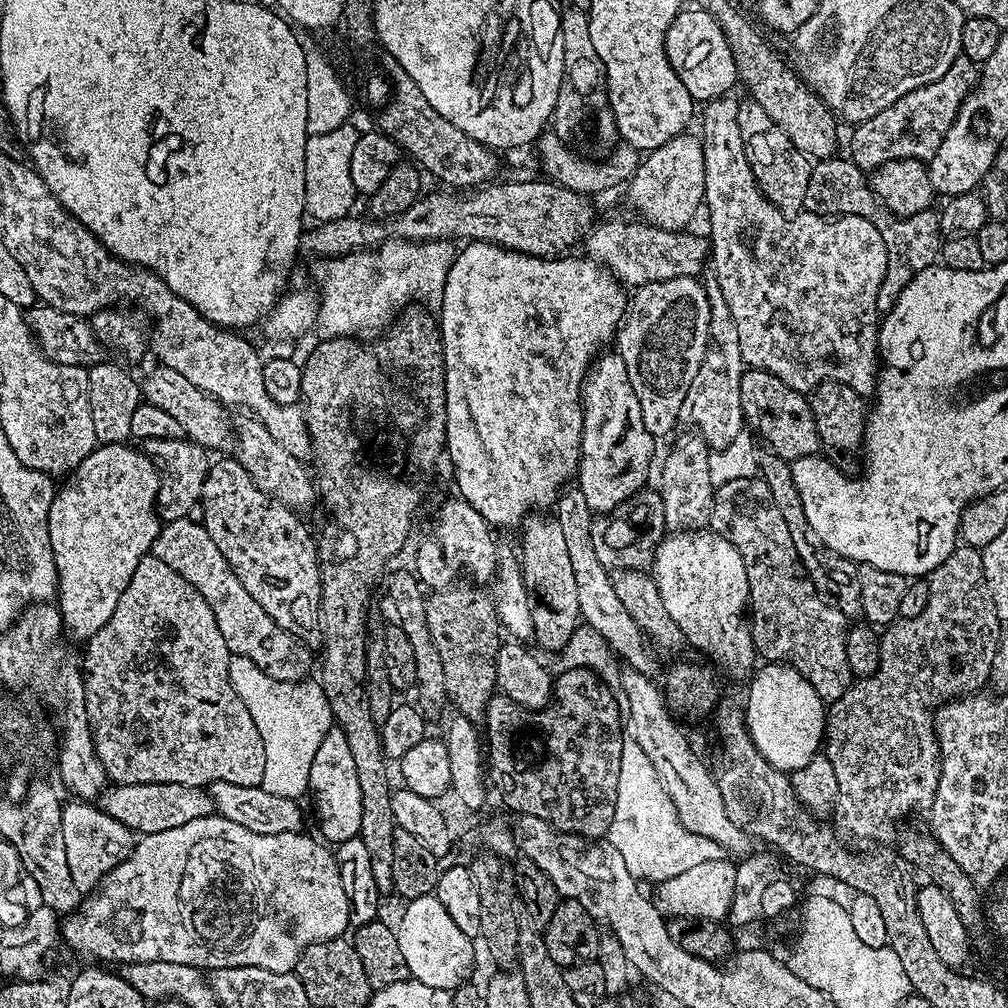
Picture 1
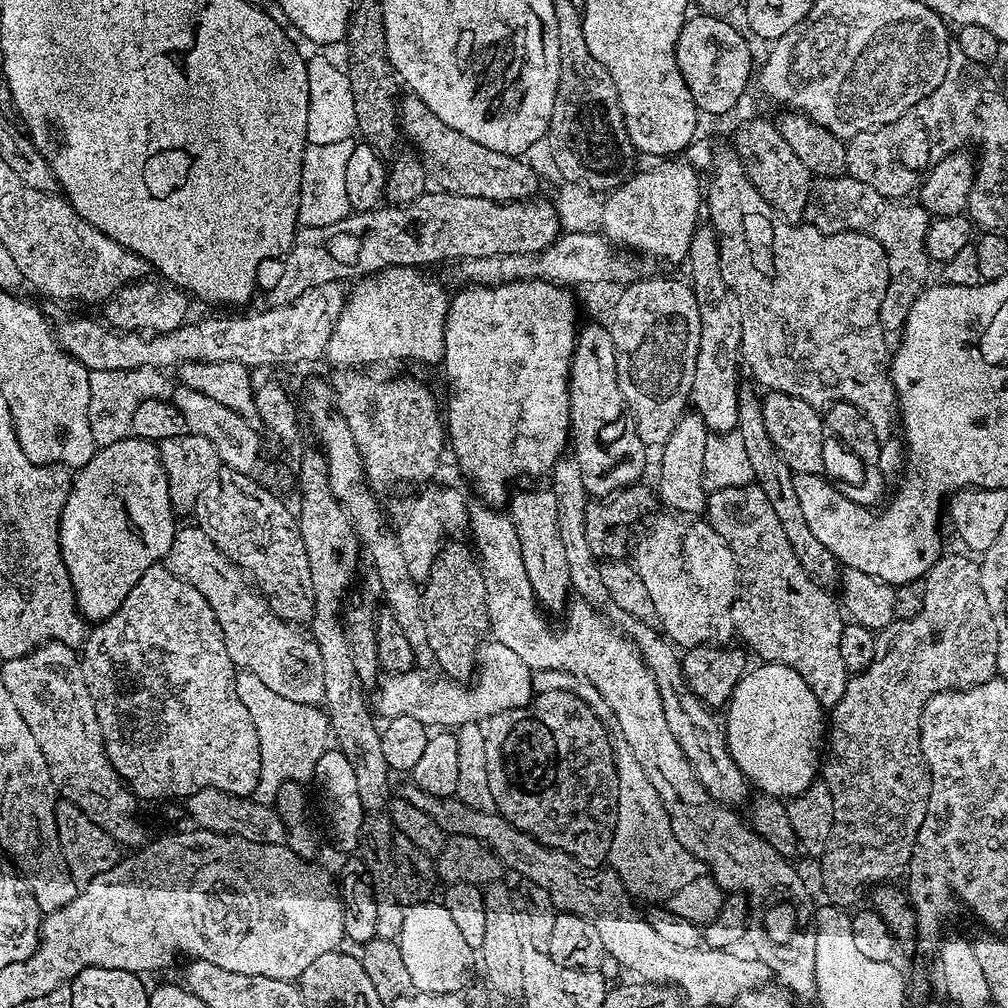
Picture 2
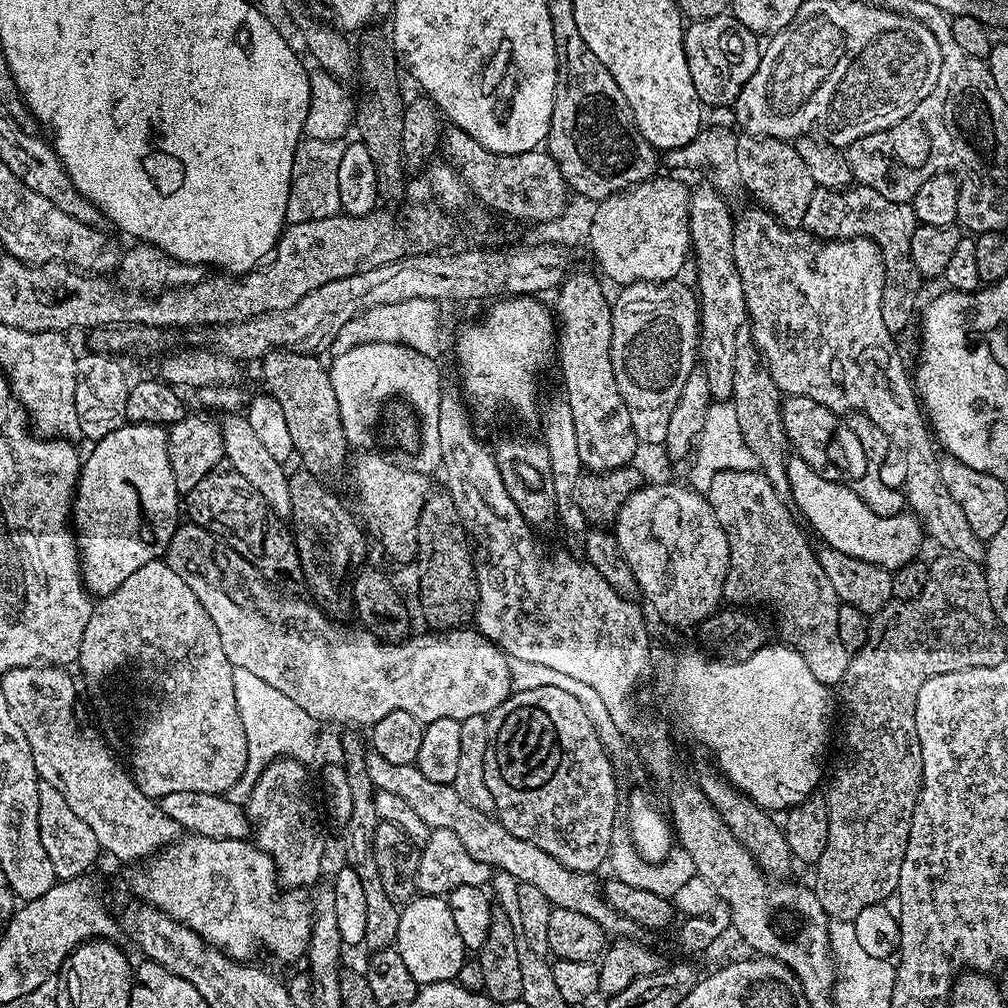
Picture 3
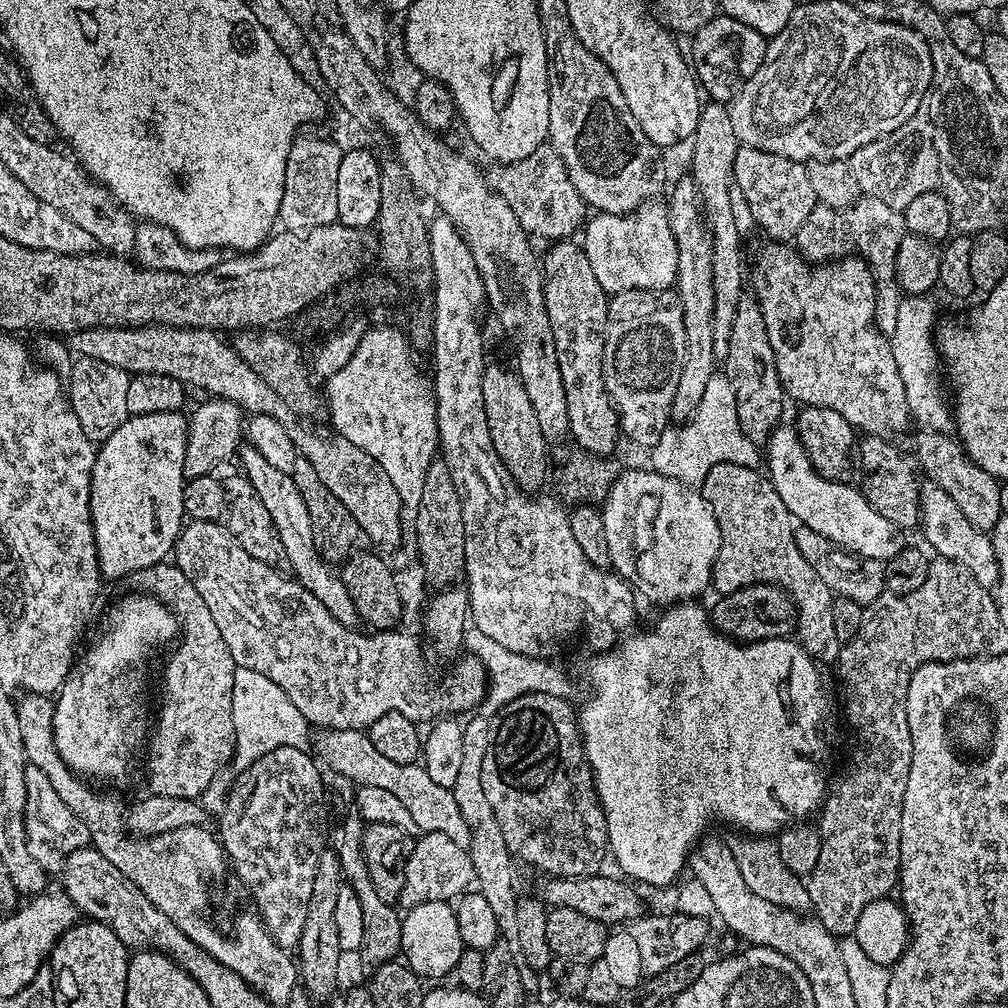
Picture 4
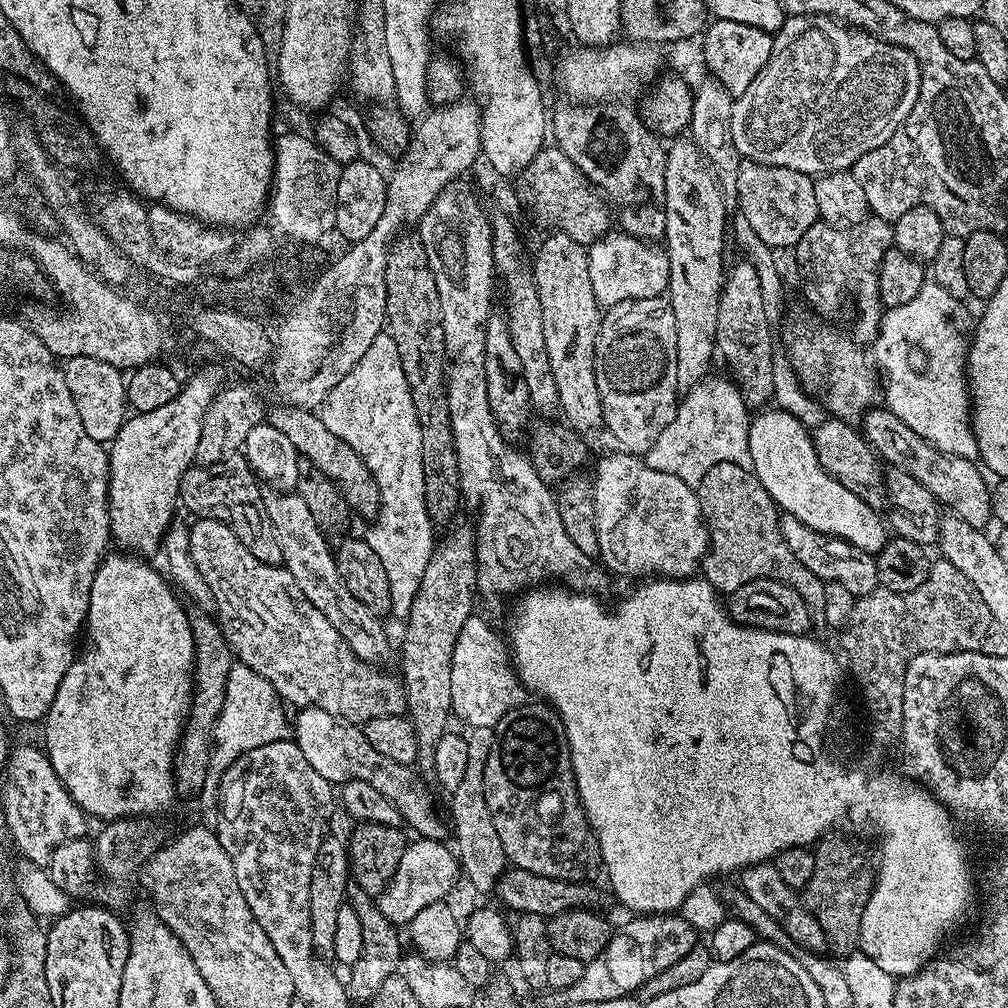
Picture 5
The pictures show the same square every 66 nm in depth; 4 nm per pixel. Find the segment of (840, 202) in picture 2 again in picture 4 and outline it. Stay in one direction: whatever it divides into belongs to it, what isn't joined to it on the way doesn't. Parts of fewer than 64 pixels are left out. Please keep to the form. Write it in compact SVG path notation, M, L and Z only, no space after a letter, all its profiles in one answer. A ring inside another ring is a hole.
M861 195L859 200L843 210L837 210L818 202L814 210L810 210L806 222L802 222L802 230L798 230L794 238L794 247L809 262L828 262L833 258L843 258L853 254L859 254L867 260L876 278L876 327L885 336L891 338L894 334L894 326L898 326L898 308L902 299L900 284L896 280L896 255L904 235L906 235L906 229L904 213L901 209L886 206L886 202L873 196Z

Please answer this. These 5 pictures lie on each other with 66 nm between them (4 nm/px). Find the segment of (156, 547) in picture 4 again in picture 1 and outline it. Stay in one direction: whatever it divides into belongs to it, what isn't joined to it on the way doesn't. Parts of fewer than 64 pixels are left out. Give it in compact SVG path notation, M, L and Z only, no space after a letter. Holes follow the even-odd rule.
M100 444L83 462L72 469L63 481L50 506L48 529L50 530L50 550L56 563L56 586L58 589L59 619L62 628L74 639L87 642L114 614L122 590L134 578L138 562L152 551L152 543L158 538L162 521L156 515L156 495L160 485L160 476L156 472L152 459L139 447L128 448L123 444Z

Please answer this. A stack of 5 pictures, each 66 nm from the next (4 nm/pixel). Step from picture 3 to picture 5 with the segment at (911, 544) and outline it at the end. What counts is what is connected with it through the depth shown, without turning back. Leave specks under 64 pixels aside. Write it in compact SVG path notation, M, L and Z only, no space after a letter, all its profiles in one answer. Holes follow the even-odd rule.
M777 406L760 410L751 417L748 426L750 438L751 469L758 482L766 486L766 494L780 509L781 513L806 522L822 534L830 534L858 546L873 554L881 552L890 539L889 529L877 509L866 506L858 494L850 494L842 482L838 482L818 462L810 428L783 412Z

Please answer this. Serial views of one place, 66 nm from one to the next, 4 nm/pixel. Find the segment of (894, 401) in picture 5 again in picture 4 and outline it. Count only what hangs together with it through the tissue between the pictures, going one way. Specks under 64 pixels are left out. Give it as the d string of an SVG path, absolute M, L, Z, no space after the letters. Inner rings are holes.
M912 294L901 299L898 308L898 326L890 338L894 362L898 362L898 374L902 374L902 386L906 386L906 402L912 412L912 420L920 423L924 430L941 434L947 433L954 424L954 412L950 400L944 397L940 389L942 384L942 361L936 347L935 331L936 304L924 294Z

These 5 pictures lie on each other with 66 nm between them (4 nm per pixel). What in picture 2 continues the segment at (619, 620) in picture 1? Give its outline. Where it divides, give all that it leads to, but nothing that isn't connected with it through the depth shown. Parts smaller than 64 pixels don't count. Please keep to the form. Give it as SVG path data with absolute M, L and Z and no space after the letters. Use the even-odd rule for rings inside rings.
M568 454L561 458L553 466L550 479L554 498L558 498L558 530L562 530L562 542L566 545L566 562L570 565L572 588L580 591L577 593L593 606L604 606L600 605L604 603L607 605L610 599L602 582L598 557L591 552L586 540L586 506L590 495L586 490L586 482L582 482L582 470L575 455ZM632 622L629 625L629 628L626 628L627 633L639 646L648 669L654 674L654 682L662 698L662 710L666 714L666 726L670 726L670 734L674 734L674 738L682 746L682 752L686 754L686 758L696 771L696 777L706 786L708 793L720 803L729 806L742 803L748 796L750 781L730 754L725 725L721 721L719 724L712 717L715 715L703 700L699 700L694 693L686 690L684 671L680 665L682 656L677 645L665 639L659 631L656 633L652 626L645 626L640 622Z

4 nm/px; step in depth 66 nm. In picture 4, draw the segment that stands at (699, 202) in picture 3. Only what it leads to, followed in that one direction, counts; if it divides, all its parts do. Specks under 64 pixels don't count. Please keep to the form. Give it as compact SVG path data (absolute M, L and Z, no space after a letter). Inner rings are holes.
M708 102L700 109L696 134L691 141L692 144L692 173L691 179L694 181L696 189L700 192L700 202L702 205L702 215L707 223L708 230L712 234L712 281L714 282L714 354L717 358L723 358L728 353L728 343L730 342L730 330L734 328L734 314L738 314L738 302L740 297L745 295L744 276L746 280L746 268L744 272L744 256L740 253L740 238L737 227L733 219L733 209L730 206L729 191L734 185L732 171L734 170L734 158L738 141L734 134L734 126L730 122L728 108L720 102Z

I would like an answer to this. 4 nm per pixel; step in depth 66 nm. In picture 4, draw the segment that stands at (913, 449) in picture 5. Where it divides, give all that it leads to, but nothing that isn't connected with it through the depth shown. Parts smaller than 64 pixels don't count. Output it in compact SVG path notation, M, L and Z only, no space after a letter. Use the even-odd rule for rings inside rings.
M924 430L919 434L921 436L916 440L916 456L914 455L919 471L923 475L925 472L924 476L929 481L940 486L954 498L955 505L962 510L972 526L984 533L991 533L1001 516L1005 515L1000 497L1000 480L973 462L964 451L964 446L959 439L931 430Z

